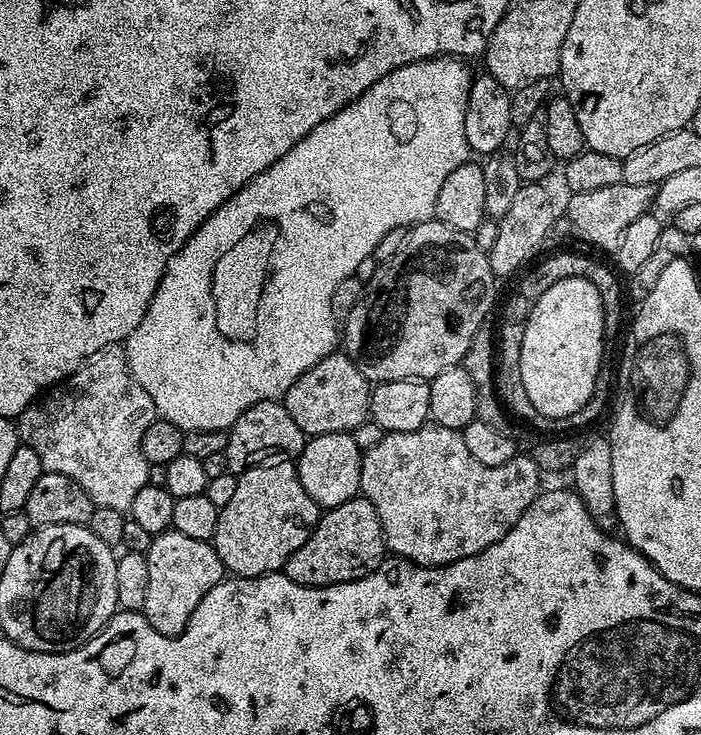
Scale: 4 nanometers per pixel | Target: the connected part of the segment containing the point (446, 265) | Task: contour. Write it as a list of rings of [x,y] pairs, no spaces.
[[[438,219],[423,220],[420,224],[413,224],[411,228],[403,233],[404,241],[396,248],[396,253],[388,261],[381,263],[377,267],[374,278],[370,278],[364,284],[364,294],[359,302],[354,306],[350,318],[342,328],[342,348],[349,358],[362,370],[362,374],[370,382],[385,384],[391,380],[422,380],[430,381],[442,370],[457,367],[463,361],[466,350],[470,350],[470,342],[474,334],[478,334],[480,328],[485,327],[488,311],[492,308],[492,303],[496,300],[496,284],[498,277],[490,270],[487,252],[478,250],[471,232],[454,230],[454,226],[446,226]]]

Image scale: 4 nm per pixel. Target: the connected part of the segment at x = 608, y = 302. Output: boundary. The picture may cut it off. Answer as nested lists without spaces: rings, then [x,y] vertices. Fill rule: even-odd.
[[[556,252],[553,256],[546,257],[545,260],[539,260],[537,259],[515,281],[515,283],[517,282],[516,289],[509,294],[502,304],[508,309],[508,324],[499,324],[504,327],[504,376],[496,376],[498,395],[501,401],[508,402],[509,409],[513,413],[516,411],[520,416],[529,415],[530,405],[520,377],[520,351],[522,350],[524,323],[516,324],[516,320],[527,320],[532,303],[546,290],[550,290],[550,286],[554,286],[554,282],[562,282],[562,278],[586,278],[586,282],[590,282],[594,286],[594,290],[598,290],[598,294],[602,298],[605,333],[612,334],[612,332],[619,330],[620,315],[624,312],[625,297],[622,295],[622,284],[616,281],[617,273],[611,267],[608,269],[606,265],[599,264],[598,261],[591,260],[590,257],[583,256],[580,252]],[[620,292],[622,297],[620,297]]]

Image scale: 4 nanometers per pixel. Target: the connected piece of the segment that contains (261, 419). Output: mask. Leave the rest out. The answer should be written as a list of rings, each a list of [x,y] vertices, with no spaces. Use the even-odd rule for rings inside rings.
[[[263,400],[250,406],[250,410],[241,414],[233,422],[232,427],[227,429],[227,433],[228,444],[224,447],[223,454],[228,463],[228,471],[233,474],[263,464],[295,461],[304,449],[306,439],[304,432],[298,430],[294,418],[290,418],[290,414],[280,400]]]

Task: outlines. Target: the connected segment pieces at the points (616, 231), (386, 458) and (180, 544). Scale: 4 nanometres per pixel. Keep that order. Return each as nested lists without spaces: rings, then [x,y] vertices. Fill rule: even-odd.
[[[615,184],[602,186],[602,190],[586,190],[571,193],[568,200],[568,220],[572,228],[588,244],[608,254],[615,253],[618,242],[622,242],[622,234],[626,234],[626,226],[634,222],[634,218],[642,218],[653,207],[657,185],[632,186]]]
[[[431,422],[416,430],[389,432],[378,446],[360,457],[360,492],[378,510],[387,551],[426,568],[470,558],[502,539],[535,502],[542,488],[540,478],[542,472],[531,455],[517,454],[502,466],[482,466],[466,450],[457,429]]]
[[[174,530],[160,533],[152,538],[146,553],[150,566],[150,583],[146,589],[146,602],[142,615],[158,634],[177,636],[190,622],[190,614],[198,610],[198,602],[225,579],[224,563],[218,558],[215,548],[207,540],[186,538]]]

